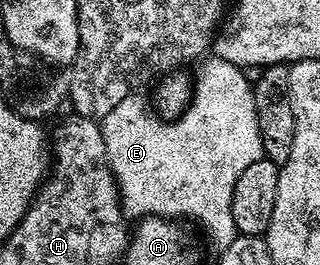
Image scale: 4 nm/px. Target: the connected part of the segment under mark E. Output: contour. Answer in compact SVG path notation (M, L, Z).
M210 56L206 60L202 75L193 83L190 104L179 118L163 120L137 98L137 93L132 92L100 120L100 125L110 171L118 182L123 211L134 220L147 216L171 220L195 218L210 233L215 247L221 248L232 244L236 237L232 220L232 188L236 188L236 180L240 180L244 168L256 164L256 160L264 155L251 79L242 75L245 74L243 67L233 66L222 58Z

